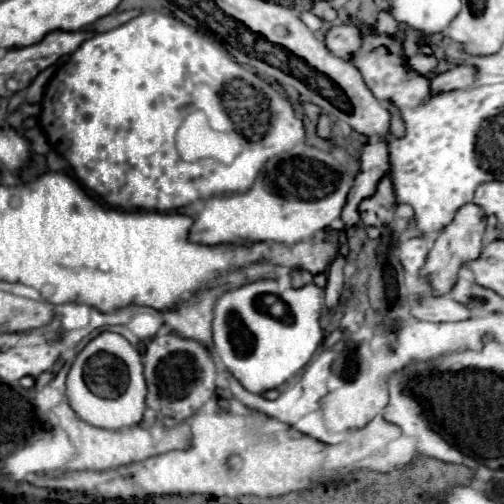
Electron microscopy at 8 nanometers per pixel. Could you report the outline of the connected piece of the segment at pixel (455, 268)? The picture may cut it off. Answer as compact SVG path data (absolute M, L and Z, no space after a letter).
M464 204L450 226L446 226L440 236L436 238L434 242L434 248L430 250L428 254L428 260L424 264L424 268L420 270L420 276L426 278L430 282L430 292L432 296L444 296L448 294L456 280L458 280L458 272L460 268L470 262L470 260L476 260L480 258L482 254L482 236L484 236L484 230L486 230L486 218L482 216L482 210L476 206L476 204Z

